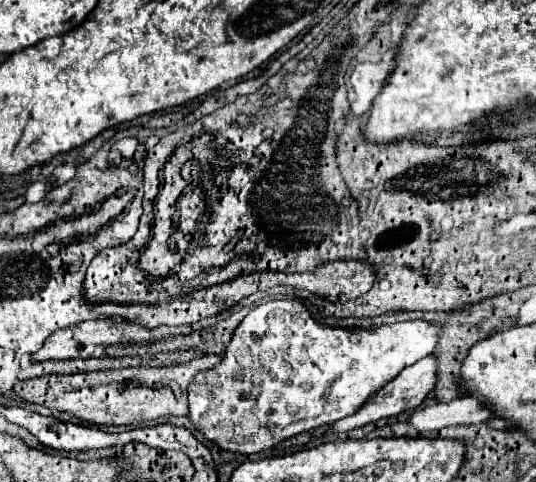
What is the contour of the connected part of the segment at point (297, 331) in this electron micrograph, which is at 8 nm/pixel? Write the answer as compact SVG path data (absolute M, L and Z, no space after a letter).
M271 300L255 306L239 324L225 358L211 370L197 374L189 386L189 418L213 444L227 452L255 454L285 438L351 416L371 394L391 382L403 368L429 356L437 344L437 328L427 322L385 324L365 330L325 328L313 320L303 304Z

